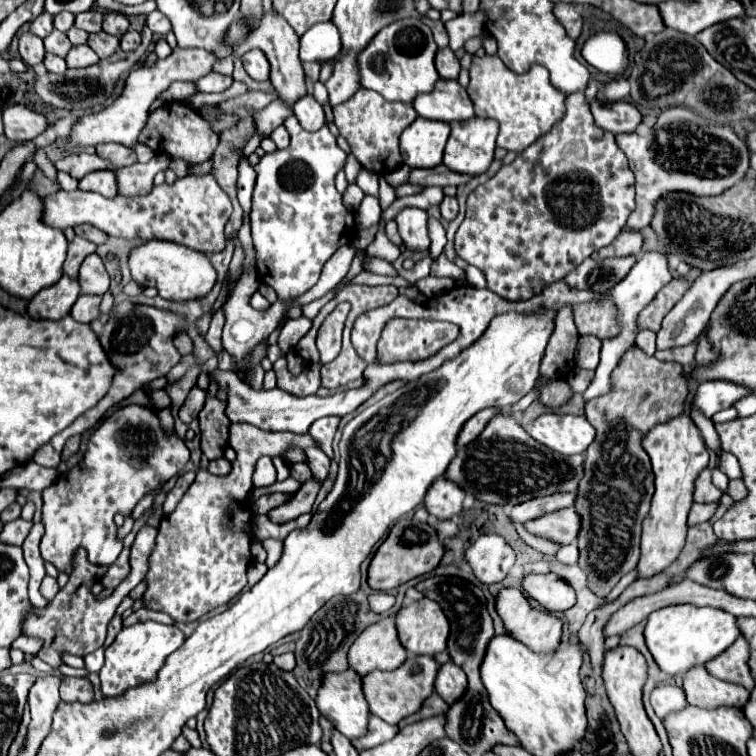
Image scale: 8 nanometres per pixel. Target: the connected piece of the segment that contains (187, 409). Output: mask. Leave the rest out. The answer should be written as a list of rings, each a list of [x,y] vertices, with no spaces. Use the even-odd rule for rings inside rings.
[[[195,385],[195,387],[189,391],[185,403],[183,403],[181,409],[179,409],[179,419],[181,419],[183,423],[191,423],[193,419],[197,419],[199,411],[203,409],[203,403],[205,403],[205,391]]]

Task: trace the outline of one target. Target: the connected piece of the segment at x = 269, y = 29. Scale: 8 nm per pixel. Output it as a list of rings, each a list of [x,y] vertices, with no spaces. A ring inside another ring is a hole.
[[[277,11],[265,13],[259,27],[251,35],[247,35],[247,41],[234,47],[229,57],[216,62],[213,72],[231,76],[234,70],[234,60],[241,58],[249,49],[257,49],[257,47],[265,53],[267,61],[271,63],[271,83],[273,83],[275,91],[279,93],[281,99],[285,99],[289,105],[293,105],[297,99],[301,99],[305,95],[305,73],[303,73],[303,67],[299,61],[299,37]]]

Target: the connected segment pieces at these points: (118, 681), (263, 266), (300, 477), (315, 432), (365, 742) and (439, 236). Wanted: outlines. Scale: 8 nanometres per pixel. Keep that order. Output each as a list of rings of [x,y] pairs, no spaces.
[[[155,621],[137,623],[133,627],[123,627],[113,645],[105,649],[105,665],[99,671],[103,697],[119,697],[131,687],[151,683],[157,679],[157,671],[165,665],[165,659],[183,645],[185,635],[175,625],[161,625]]]
[[[295,115],[287,117],[283,125],[291,133],[289,147],[263,155],[255,165],[257,185],[253,191],[251,231],[261,281],[273,287],[281,301],[291,303],[319,281],[325,261],[341,245],[353,241],[355,215],[343,205],[333,183],[335,175],[345,167],[347,155],[339,149],[331,131],[321,127],[309,133],[297,123]]]
[[[297,463],[297,465],[291,465],[291,477],[297,479],[299,483],[305,483],[307,479],[311,479],[312,472],[307,463]]]
[[[321,417],[317,419],[311,427],[309,427],[309,435],[313,437],[315,445],[329,457],[333,459],[333,449],[331,449],[331,441],[333,441],[333,435],[337,431],[337,425],[339,425],[339,417]]]
[[[369,717],[369,727],[367,727],[367,733],[359,739],[351,739],[351,745],[357,749],[357,751],[365,751],[365,749],[371,749],[371,747],[377,747],[389,739],[395,737],[399,729],[395,725],[387,725],[383,723],[379,717]]]
[[[429,217],[428,232],[431,240],[429,252],[432,260],[436,260],[442,253],[446,243],[446,231],[443,225],[433,217]]]

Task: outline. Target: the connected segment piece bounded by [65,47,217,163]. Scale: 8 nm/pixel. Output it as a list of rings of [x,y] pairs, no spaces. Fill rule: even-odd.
[[[177,47],[167,59],[157,59],[157,63],[153,63],[151,67],[137,67],[129,73],[127,77],[127,83],[123,87],[123,93],[109,105],[105,107],[103,111],[99,113],[91,113],[91,115],[83,115],[79,119],[79,123],[73,127],[73,133],[71,133],[71,141],[69,145],[65,147],[65,153],[75,153],[79,151],[79,147],[95,147],[97,143],[109,143],[109,141],[115,141],[115,143],[121,143],[129,149],[133,149],[139,157],[141,163],[147,163],[149,159],[153,159],[153,151],[145,145],[141,145],[137,141],[139,133],[145,129],[147,125],[147,119],[149,115],[149,105],[157,99],[157,95],[161,91],[165,91],[173,81],[197,81],[201,79],[203,75],[211,73],[211,65],[215,63],[217,59],[211,57],[209,51],[199,51],[199,49],[187,49],[183,51],[181,47]]]

